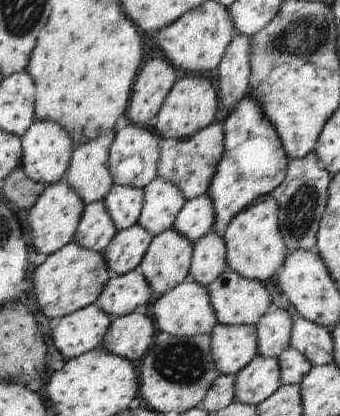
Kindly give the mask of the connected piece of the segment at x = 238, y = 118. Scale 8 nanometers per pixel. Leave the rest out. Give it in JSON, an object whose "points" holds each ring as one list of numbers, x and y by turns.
{"points":[[248,94,240,98,229,111,223,124,224,154,212,178,208,196,214,204,214,230,224,232,230,220,258,198,271,194,286,177,289,158,270,120,258,106,258,100]]}

